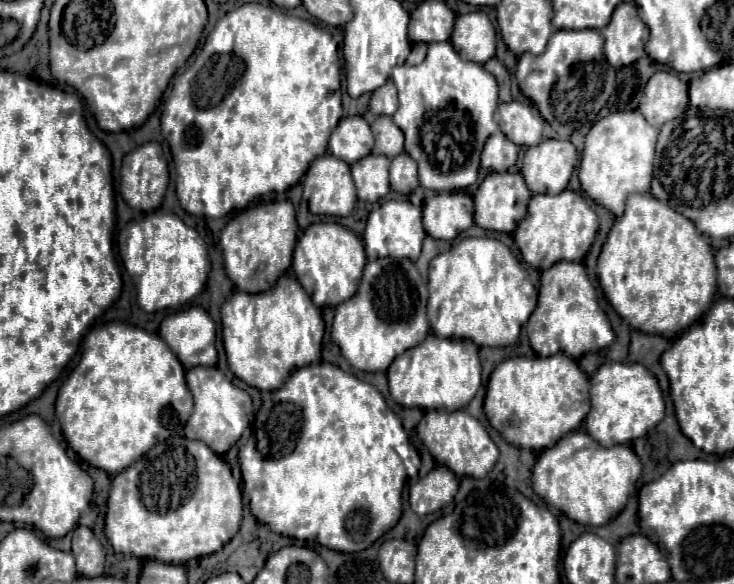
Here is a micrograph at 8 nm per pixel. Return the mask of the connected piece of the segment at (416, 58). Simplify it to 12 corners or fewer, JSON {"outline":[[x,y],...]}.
{"outline":[[412,44],[406,64],[420,64],[428,52],[426,44]]}

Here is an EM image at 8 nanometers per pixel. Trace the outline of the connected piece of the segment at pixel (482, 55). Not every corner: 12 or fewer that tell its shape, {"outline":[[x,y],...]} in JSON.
{"outline":[[480,10],[456,18],[450,42],[464,60],[494,58],[496,30]]}

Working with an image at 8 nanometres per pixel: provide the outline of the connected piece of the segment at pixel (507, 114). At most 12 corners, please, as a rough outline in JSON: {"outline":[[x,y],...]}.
{"outline":[[518,100],[498,106],[502,132],[518,146],[536,146],[542,116]]}

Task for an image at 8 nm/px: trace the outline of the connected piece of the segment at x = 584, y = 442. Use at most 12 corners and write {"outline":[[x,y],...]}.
{"outline":[[572,432],[532,470],[538,496],[604,526],[638,488],[630,446]]}

